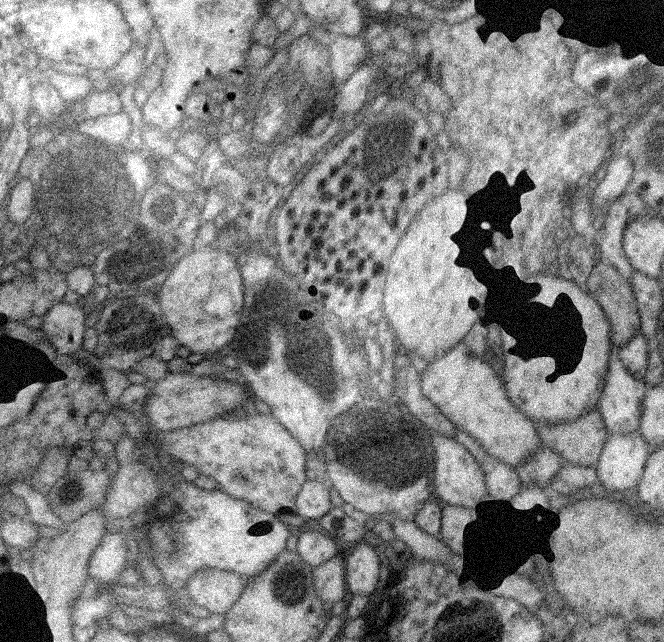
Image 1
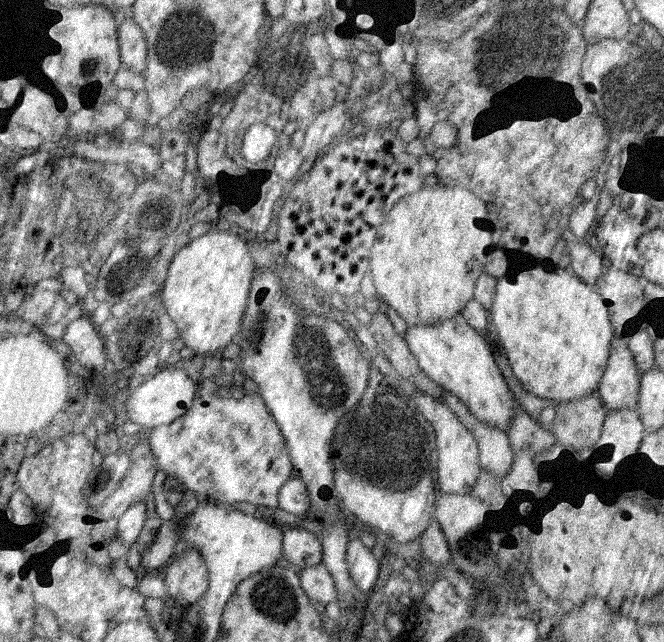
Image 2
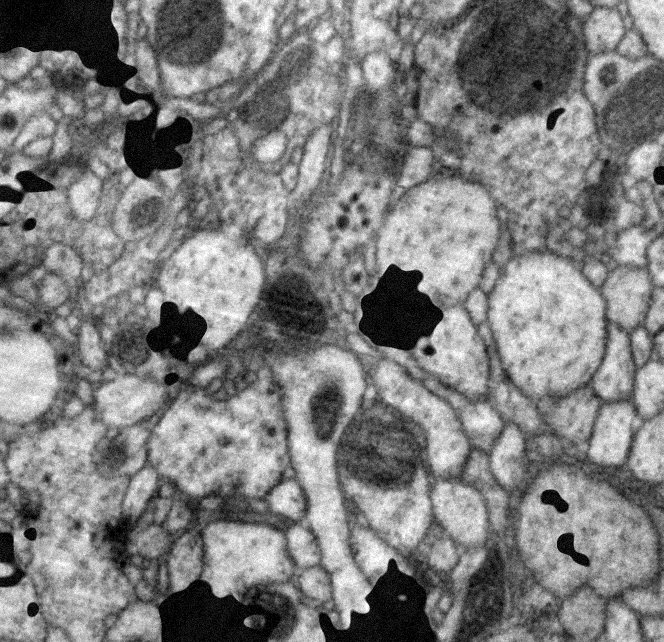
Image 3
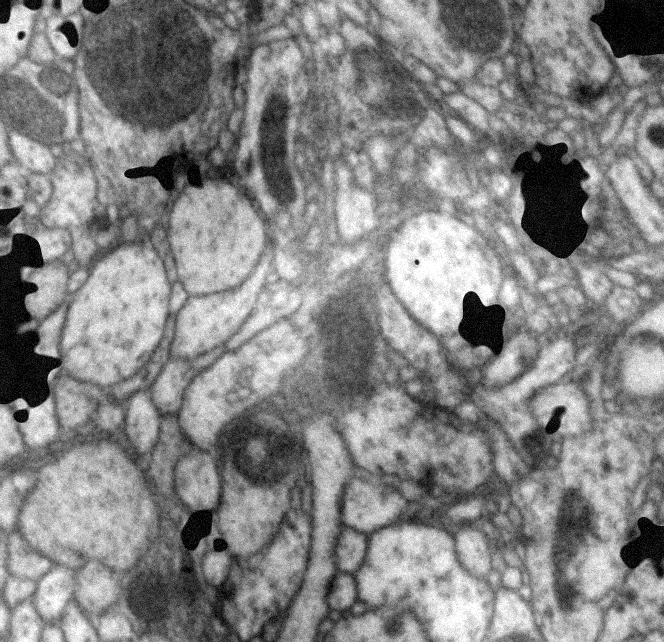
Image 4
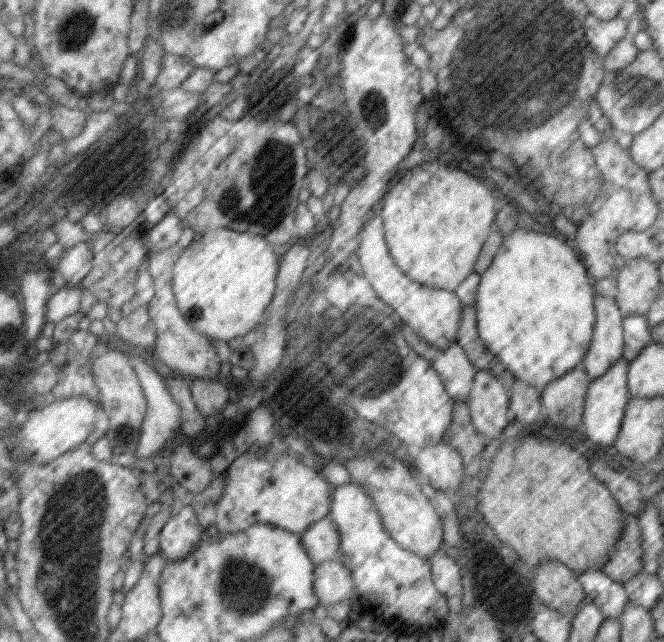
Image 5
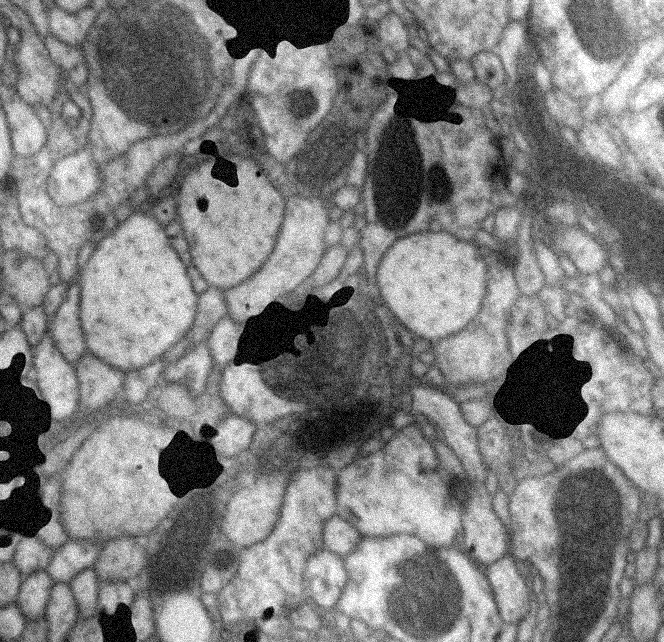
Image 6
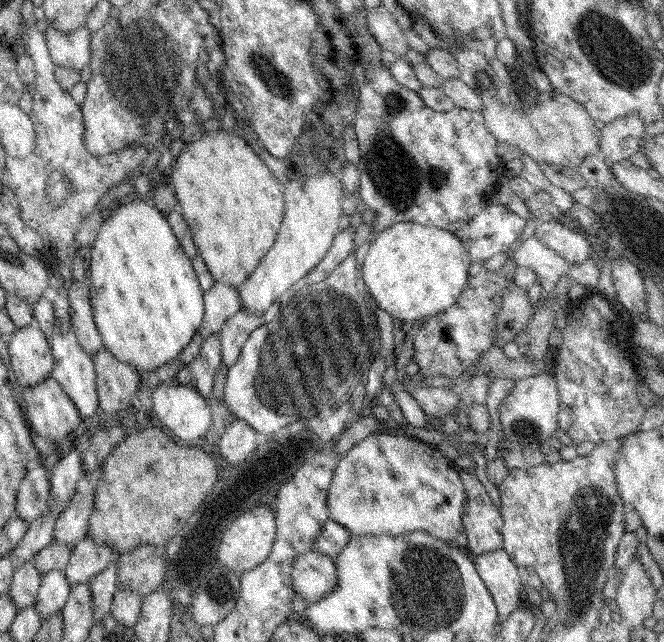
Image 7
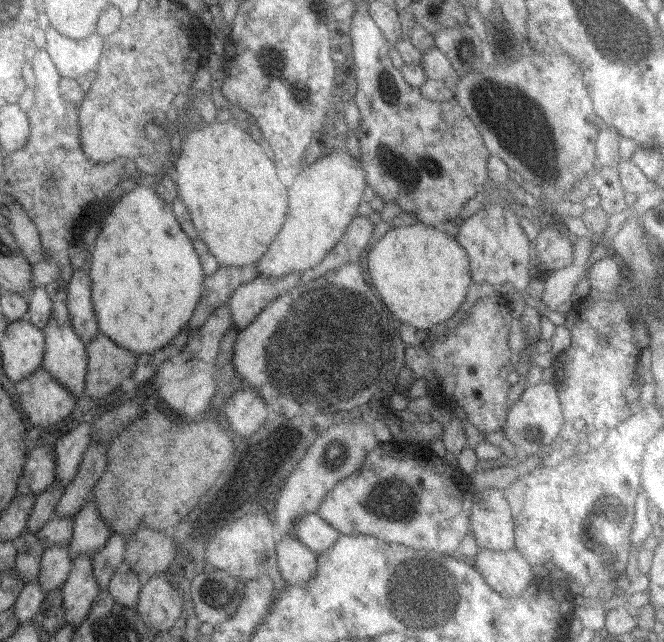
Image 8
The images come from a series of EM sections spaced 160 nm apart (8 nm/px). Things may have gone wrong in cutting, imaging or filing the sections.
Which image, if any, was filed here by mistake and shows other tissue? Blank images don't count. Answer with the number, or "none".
none

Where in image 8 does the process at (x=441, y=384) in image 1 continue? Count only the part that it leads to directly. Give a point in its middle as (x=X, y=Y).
(x=325, y=198)

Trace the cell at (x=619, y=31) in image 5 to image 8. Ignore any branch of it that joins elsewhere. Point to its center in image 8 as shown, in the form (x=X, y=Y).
(x=73, y=59)

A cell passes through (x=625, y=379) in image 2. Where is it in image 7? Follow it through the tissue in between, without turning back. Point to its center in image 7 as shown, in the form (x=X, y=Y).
(x=90, y=341)

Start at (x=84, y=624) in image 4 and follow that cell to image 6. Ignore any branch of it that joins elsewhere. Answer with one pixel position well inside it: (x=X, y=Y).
(x=85, y=586)

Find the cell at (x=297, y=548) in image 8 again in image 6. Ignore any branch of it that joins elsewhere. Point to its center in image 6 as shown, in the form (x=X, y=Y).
(x=325, y=574)

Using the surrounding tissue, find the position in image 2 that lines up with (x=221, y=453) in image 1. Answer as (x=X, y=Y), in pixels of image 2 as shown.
(x=213, y=449)

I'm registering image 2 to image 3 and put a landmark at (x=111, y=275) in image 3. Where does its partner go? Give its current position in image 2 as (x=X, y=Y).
(x=112, y=284)

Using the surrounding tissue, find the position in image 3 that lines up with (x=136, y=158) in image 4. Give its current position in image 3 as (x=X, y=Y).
(x=535, y=156)

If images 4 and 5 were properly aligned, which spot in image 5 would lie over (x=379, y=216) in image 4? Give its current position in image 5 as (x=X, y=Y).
(x=277, y=233)

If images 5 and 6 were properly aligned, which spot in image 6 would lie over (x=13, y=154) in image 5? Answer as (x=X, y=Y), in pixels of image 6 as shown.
(x=650, y=149)

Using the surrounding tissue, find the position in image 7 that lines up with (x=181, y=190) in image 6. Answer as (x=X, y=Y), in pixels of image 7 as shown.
(x=175, y=185)

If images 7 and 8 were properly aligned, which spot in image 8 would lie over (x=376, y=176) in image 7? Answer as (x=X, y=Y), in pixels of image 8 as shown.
(x=377, y=176)

